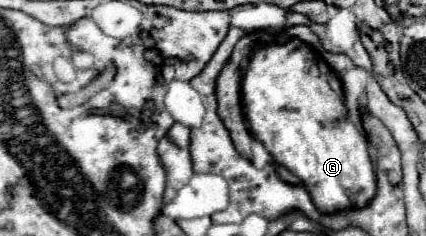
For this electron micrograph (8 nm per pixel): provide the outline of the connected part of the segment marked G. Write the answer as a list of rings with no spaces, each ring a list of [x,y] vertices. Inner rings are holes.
[[[300,39],[286,43],[268,43],[254,51],[242,79],[242,103],[246,121],[254,137],[268,149],[268,153],[302,179],[312,195],[312,201],[322,213],[334,213],[346,207],[366,207],[376,193],[376,173],[368,153],[366,135],[354,127],[346,117],[346,107],[340,95],[330,87],[328,79],[318,71],[314,51]]]

